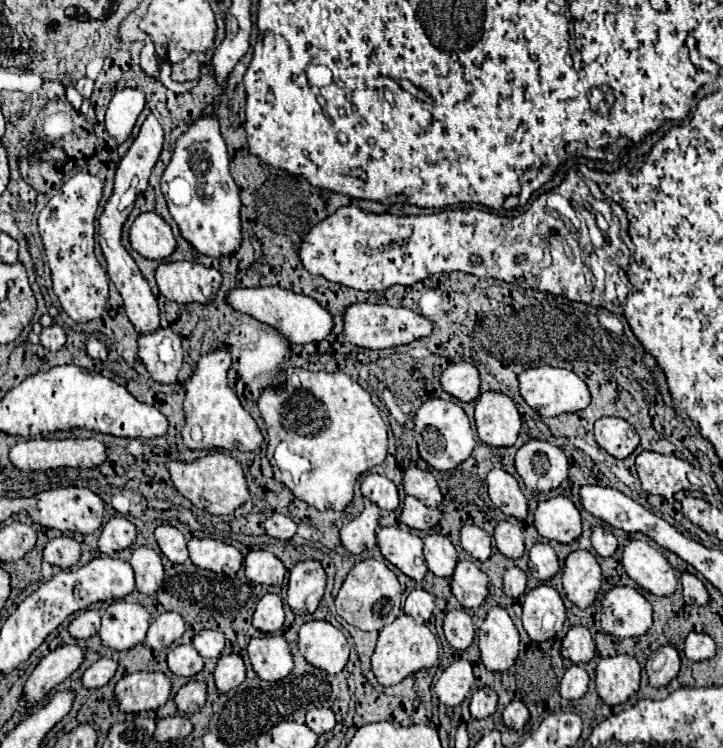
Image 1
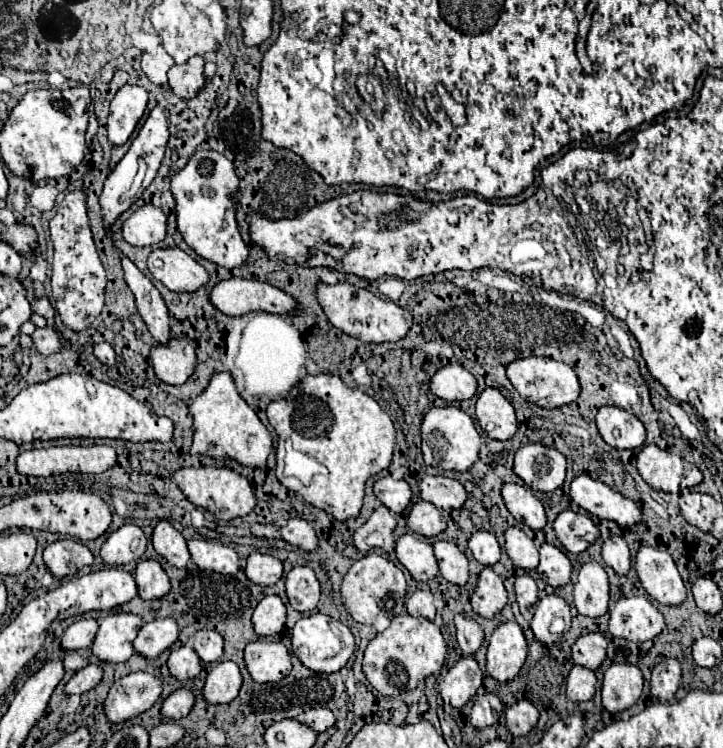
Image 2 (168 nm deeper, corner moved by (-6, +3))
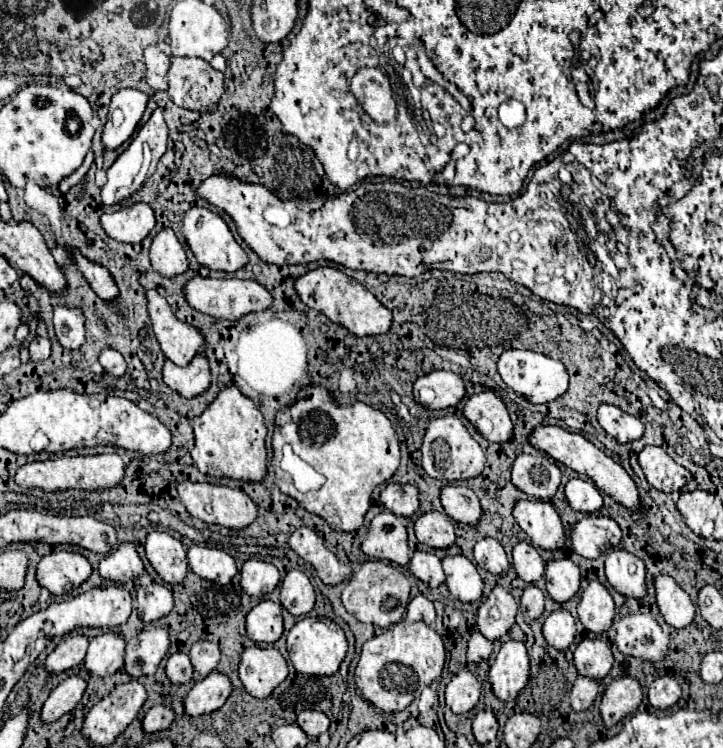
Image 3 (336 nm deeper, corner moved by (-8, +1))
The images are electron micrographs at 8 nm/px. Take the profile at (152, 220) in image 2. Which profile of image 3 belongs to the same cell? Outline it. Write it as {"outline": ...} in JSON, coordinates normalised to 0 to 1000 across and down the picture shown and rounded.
{"outline":[[[188,270],[183,275],[166,278],[160,283],[141,286],[138,299],[152,318],[158,318],[163,324],[191,326],[216,302],[216,291],[205,273]]]}

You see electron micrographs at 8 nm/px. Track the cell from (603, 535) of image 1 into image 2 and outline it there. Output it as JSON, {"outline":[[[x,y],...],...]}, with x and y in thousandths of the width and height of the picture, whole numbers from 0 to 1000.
{"outline":[[[844,717],[835,722],[833,746],[855,767],[866,767],[871,762],[871,735],[860,717]]]}

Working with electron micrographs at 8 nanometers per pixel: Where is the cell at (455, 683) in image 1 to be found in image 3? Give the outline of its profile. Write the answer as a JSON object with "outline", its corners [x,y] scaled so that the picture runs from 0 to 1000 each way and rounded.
{"outline":[[[650,896],[633,898],[617,917],[617,941],[628,955],[650,952],[664,933],[664,912]]]}

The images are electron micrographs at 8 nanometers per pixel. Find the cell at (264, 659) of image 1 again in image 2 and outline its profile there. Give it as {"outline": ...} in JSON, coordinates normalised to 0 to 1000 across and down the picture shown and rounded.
{"outline":[[[354,856],[346,858],[337,869],[340,893],[346,896],[346,904],[351,912],[385,912],[396,906],[404,896],[401,872],[393,864],[390,856]]]}

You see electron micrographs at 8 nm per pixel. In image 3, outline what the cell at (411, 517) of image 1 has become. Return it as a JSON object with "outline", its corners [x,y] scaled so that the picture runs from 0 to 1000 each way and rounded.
{"outline":[[[589,684],[586,690],[581,690],[573,701],[573,711],[584,727],[603,735],[622,733],[631,725],[631,714],[622,693],[609,684]]]}

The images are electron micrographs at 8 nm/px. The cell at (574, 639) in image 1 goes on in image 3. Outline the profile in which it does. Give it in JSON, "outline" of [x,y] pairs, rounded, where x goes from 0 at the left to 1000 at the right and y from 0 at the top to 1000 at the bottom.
{"outline":[[[808,853],[794,872],[794,890],[799,901],[813,904],[816,909],[833,909],[844,898],[846,885],[849,877],[844,872],[844,864],[827,853]]]}

